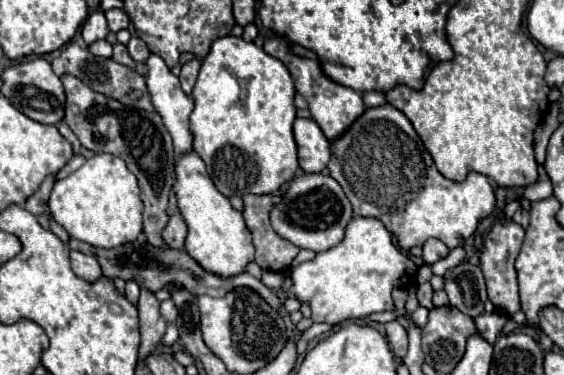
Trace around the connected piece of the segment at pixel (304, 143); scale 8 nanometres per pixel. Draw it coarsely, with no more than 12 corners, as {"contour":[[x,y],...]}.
{"contour":[[297,118],[293,134],[299,166],[323,172],[329,140],[315,120]]}

